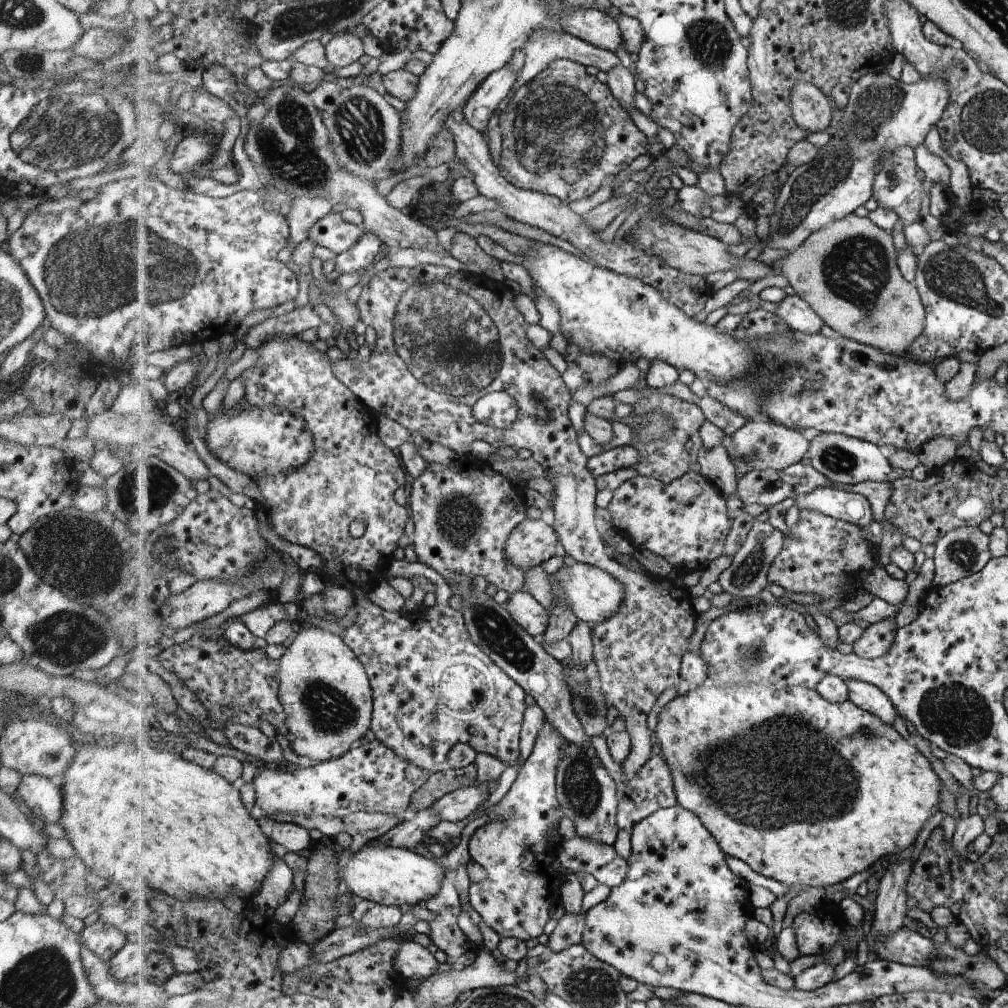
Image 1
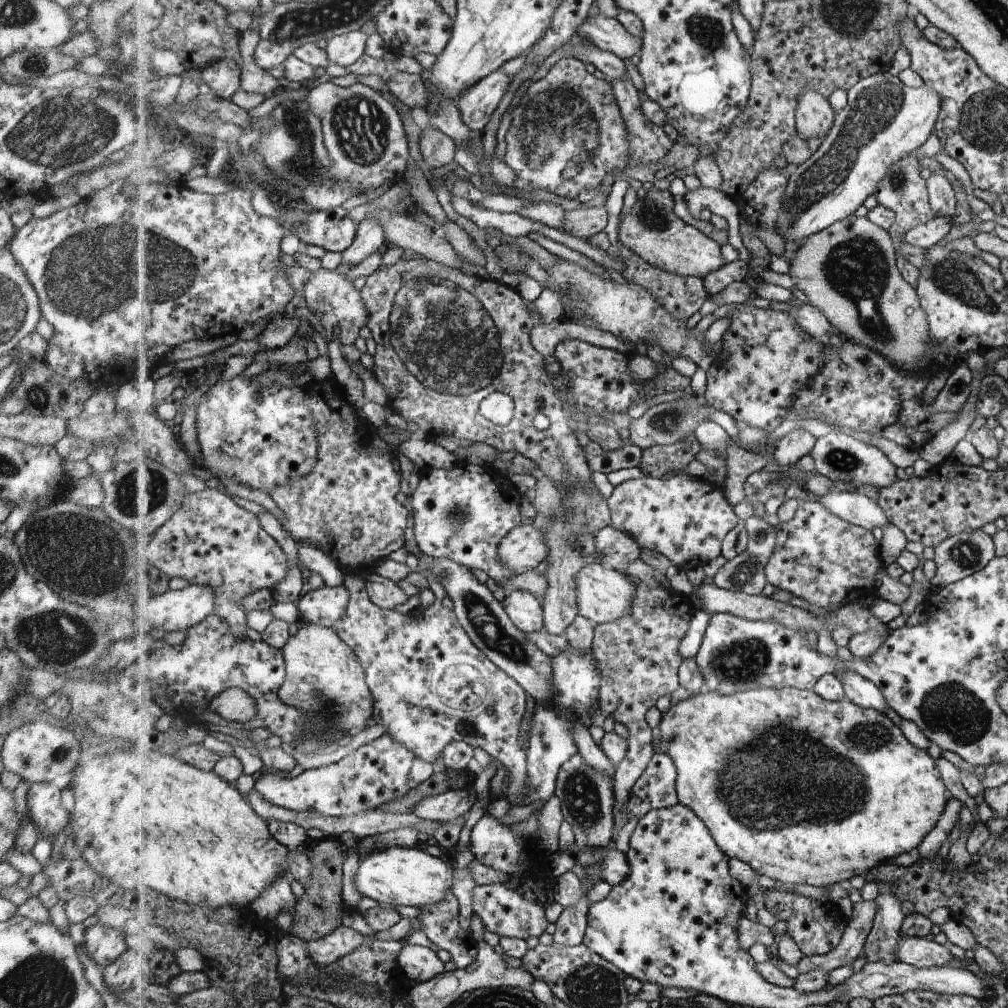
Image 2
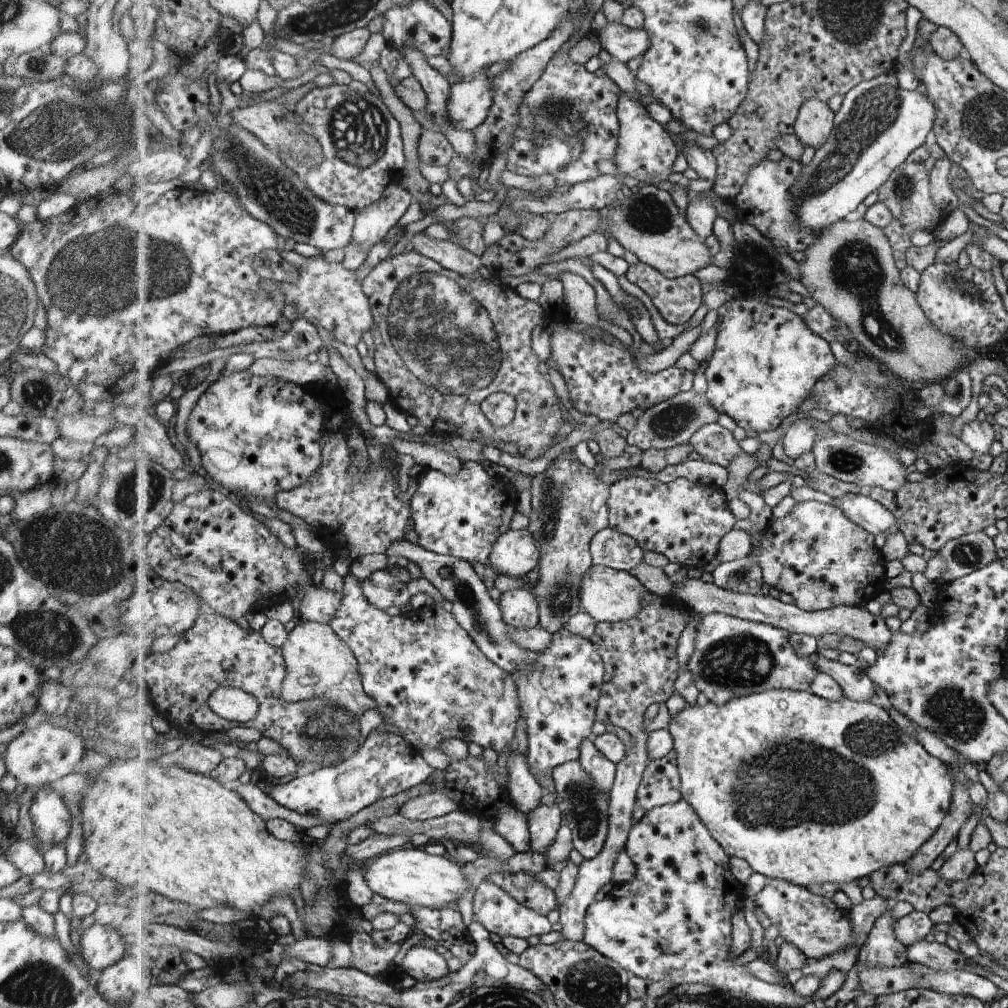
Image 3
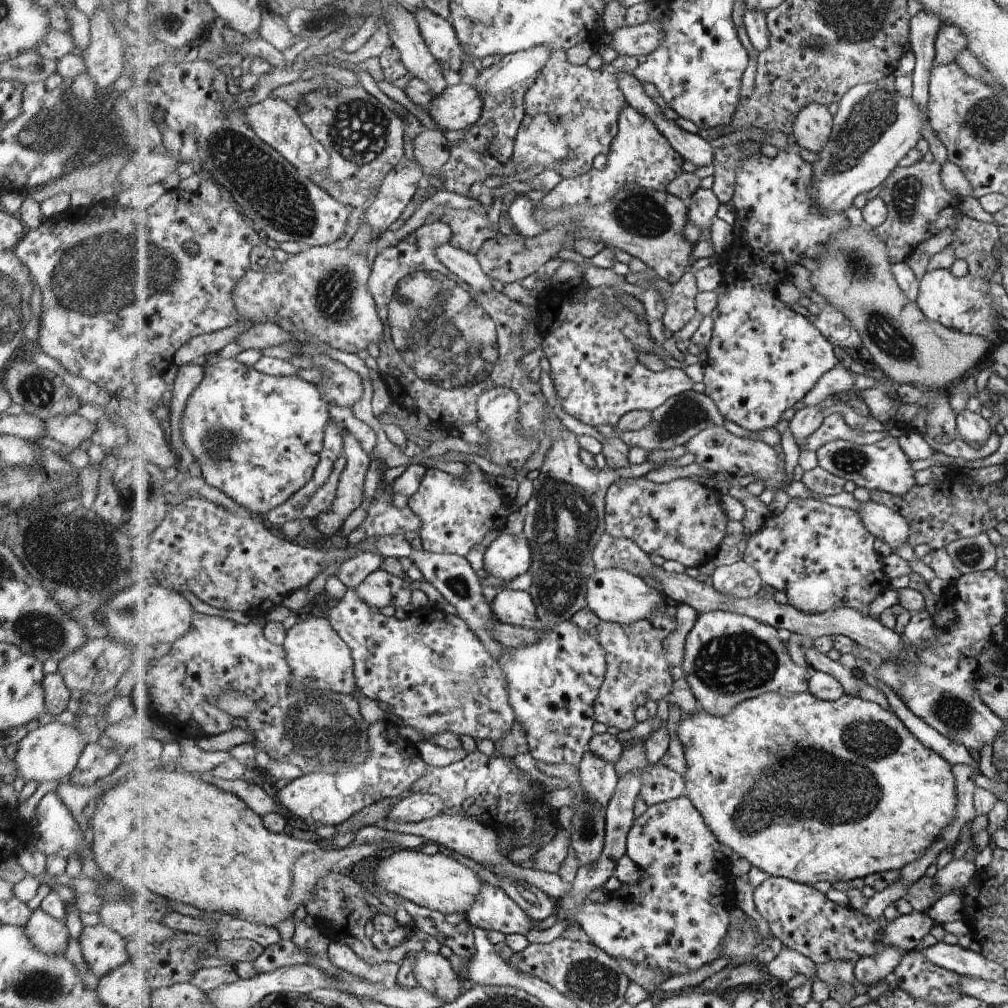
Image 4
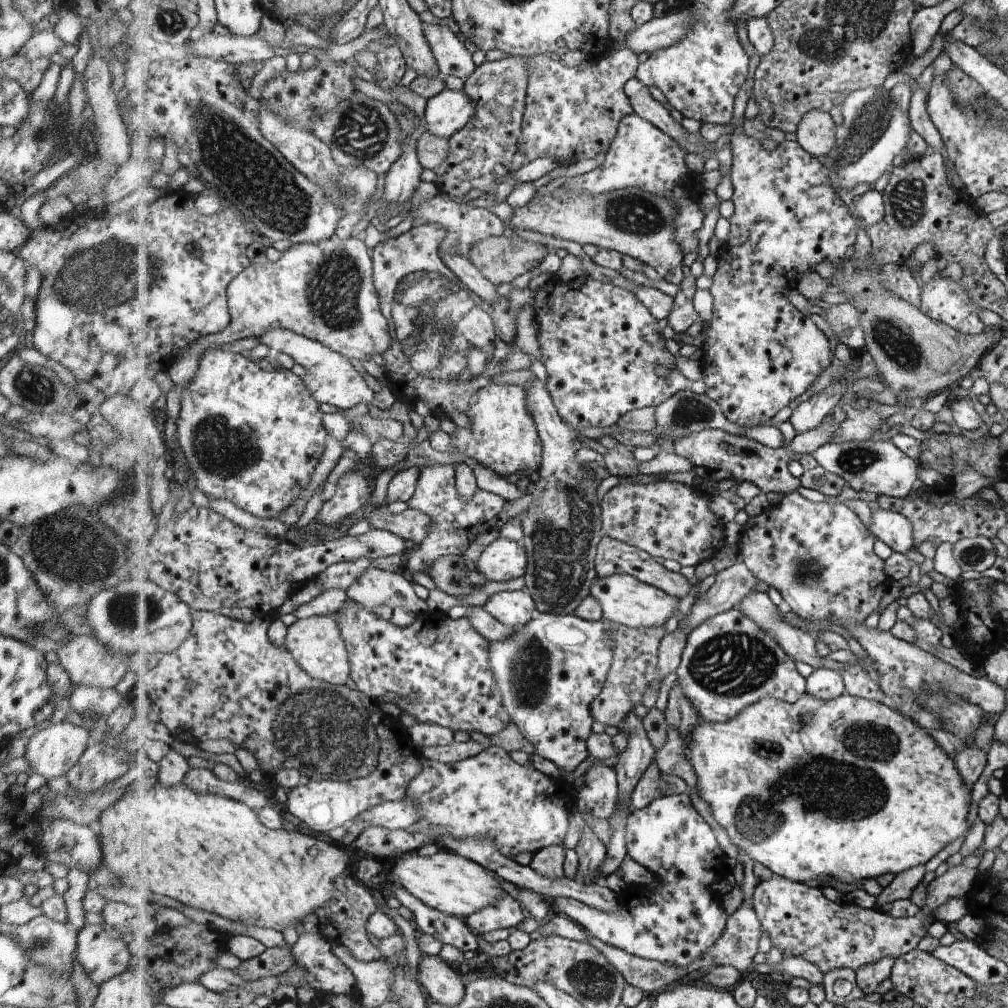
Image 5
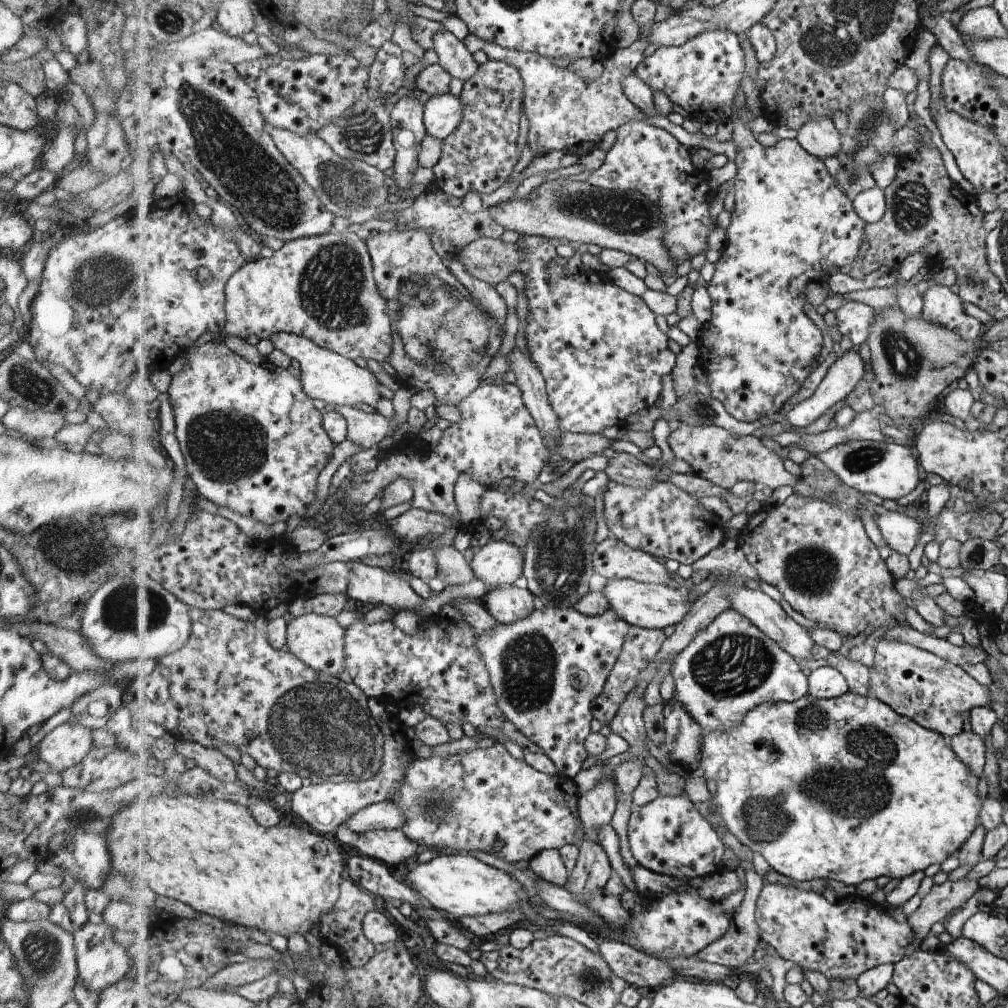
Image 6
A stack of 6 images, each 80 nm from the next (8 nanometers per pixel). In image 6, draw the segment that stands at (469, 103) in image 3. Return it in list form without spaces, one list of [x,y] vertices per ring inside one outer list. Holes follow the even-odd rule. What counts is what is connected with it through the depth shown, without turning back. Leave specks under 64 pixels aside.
[[[453,94],[433,95],[424,106],[424,123],[429,135],[444,140],[461,124],[464,104]]]

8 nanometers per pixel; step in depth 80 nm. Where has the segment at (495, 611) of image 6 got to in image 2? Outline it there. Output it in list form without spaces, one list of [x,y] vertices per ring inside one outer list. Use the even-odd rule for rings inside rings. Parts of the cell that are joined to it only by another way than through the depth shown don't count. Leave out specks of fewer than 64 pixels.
[[[528,590],[513,591],[502,603],[513,624],[522,631],[530,633],[545,627],[543,602]]]

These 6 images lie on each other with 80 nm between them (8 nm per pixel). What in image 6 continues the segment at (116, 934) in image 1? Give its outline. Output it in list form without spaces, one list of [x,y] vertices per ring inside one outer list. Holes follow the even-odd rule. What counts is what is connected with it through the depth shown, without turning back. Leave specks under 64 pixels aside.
[[[85,922],[71,933],[76,958],[77,980],[81,981],[87,990],[99,994],[105,987],[111,986],[127,976],[129,957],[123,946],[115,942],[110,926],[104,922],[97,925]]]

